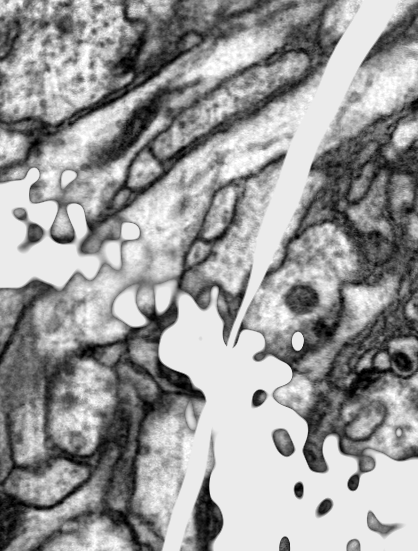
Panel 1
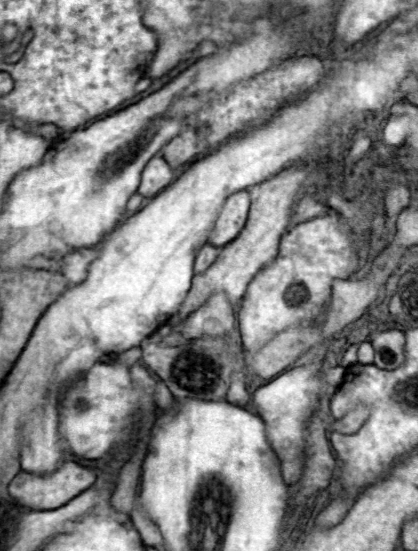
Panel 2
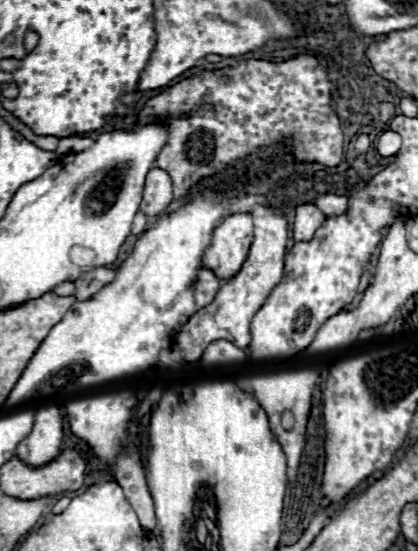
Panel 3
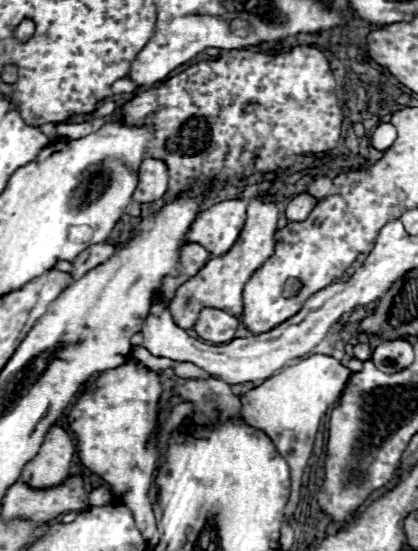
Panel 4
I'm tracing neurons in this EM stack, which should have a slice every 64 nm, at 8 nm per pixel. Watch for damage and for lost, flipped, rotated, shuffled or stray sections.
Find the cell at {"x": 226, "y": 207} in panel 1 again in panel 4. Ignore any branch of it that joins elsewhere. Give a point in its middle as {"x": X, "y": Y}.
{"x": 219, "y": 227}

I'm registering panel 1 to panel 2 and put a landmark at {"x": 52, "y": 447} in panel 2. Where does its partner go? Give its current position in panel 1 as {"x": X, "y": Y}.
{"x": 44, "y": 444}

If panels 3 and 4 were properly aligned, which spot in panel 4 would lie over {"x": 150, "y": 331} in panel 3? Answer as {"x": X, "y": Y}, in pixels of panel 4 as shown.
{"x": 142, "y": 300}

